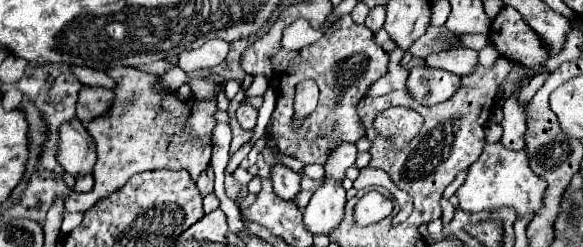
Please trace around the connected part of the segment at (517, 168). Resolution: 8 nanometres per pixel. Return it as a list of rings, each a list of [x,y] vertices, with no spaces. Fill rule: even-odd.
[[[492,143],[492,145],[486,145],[478,161],[470,165],[468,177],[456,195],[464,211],[514,207],[518,211],[518,217],[522,217],[526,213],[536,213],[538,207],[542,207],[544,191],[546,191],[546,183],[542,183],[542,179],[530,173],[530,167],[526,163],[526,149],[506,151],[502,143]]]

